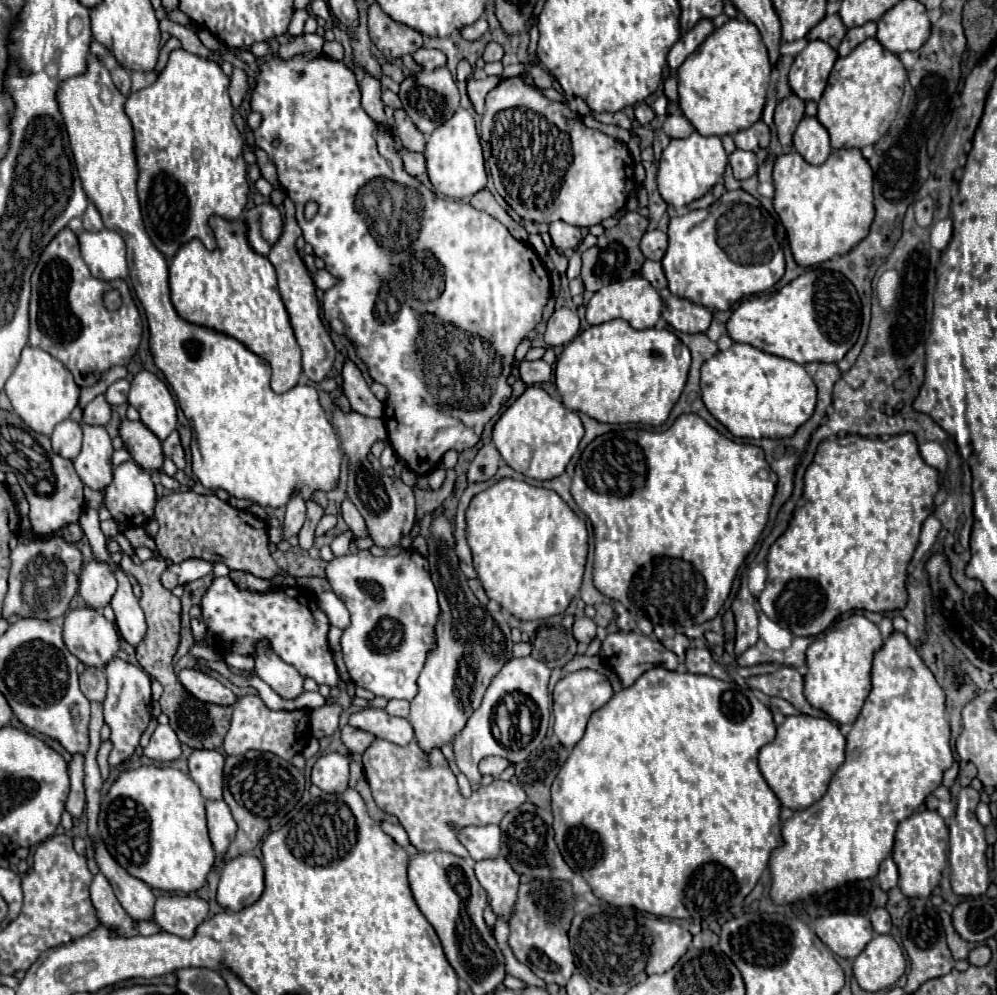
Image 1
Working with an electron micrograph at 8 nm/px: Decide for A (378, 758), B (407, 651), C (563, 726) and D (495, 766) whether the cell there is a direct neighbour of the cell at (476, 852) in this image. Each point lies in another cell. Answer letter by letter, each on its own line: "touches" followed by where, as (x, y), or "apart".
A: touches (469, 826)
B: apart
C: apart
D: apart

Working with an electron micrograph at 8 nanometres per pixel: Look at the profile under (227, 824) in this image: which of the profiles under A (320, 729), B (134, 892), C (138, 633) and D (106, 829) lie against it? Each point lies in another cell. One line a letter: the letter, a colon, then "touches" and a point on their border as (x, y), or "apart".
A: apart
B: apart
C: apart
D: touches (208, 831)

